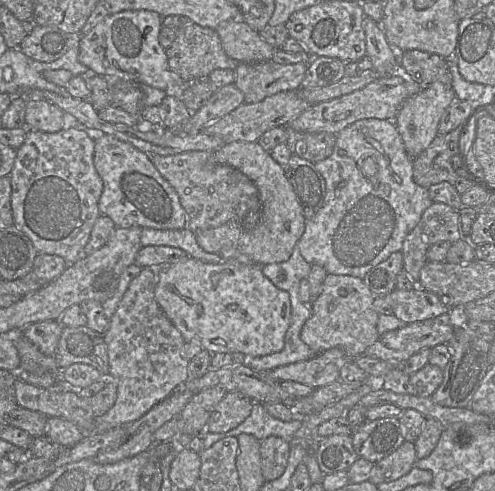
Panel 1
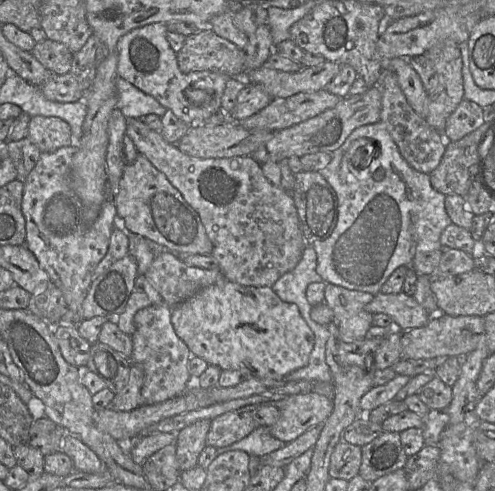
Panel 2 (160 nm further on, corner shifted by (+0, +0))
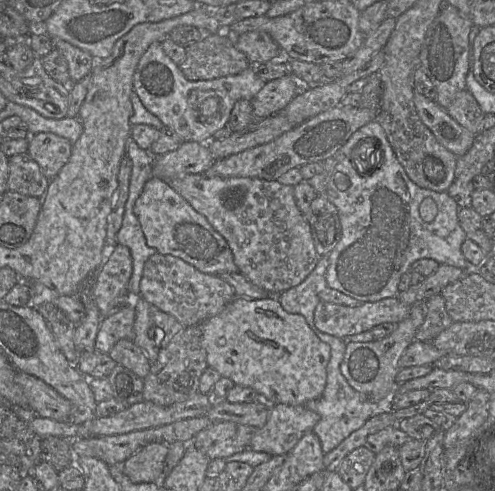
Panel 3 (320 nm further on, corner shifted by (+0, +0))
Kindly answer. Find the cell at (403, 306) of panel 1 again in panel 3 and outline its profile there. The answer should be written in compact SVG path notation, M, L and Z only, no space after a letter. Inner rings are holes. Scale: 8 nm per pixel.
M398 297L377 302L361 303L357 307L320 301L314 313L316 327L324 333L346 339L385 323L400 323L409 314L411 307Z

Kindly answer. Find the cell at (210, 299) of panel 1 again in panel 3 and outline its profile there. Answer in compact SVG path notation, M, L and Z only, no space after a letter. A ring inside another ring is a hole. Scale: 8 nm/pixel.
M236 296L219 314L199 325L208 366L223 377L230 378L236 385L252 388L270 406L305 405L322 395L327 382L330 346L316 335L302 315L287 312L278 297L249 299Z

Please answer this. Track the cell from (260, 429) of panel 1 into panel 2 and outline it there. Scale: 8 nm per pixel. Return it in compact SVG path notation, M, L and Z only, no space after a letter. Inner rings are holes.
M257 426L249 435L226 447L216 448L223 454L232 450L245 451L249 456L266 456L286 445L285 442L275 438L268 427Z

